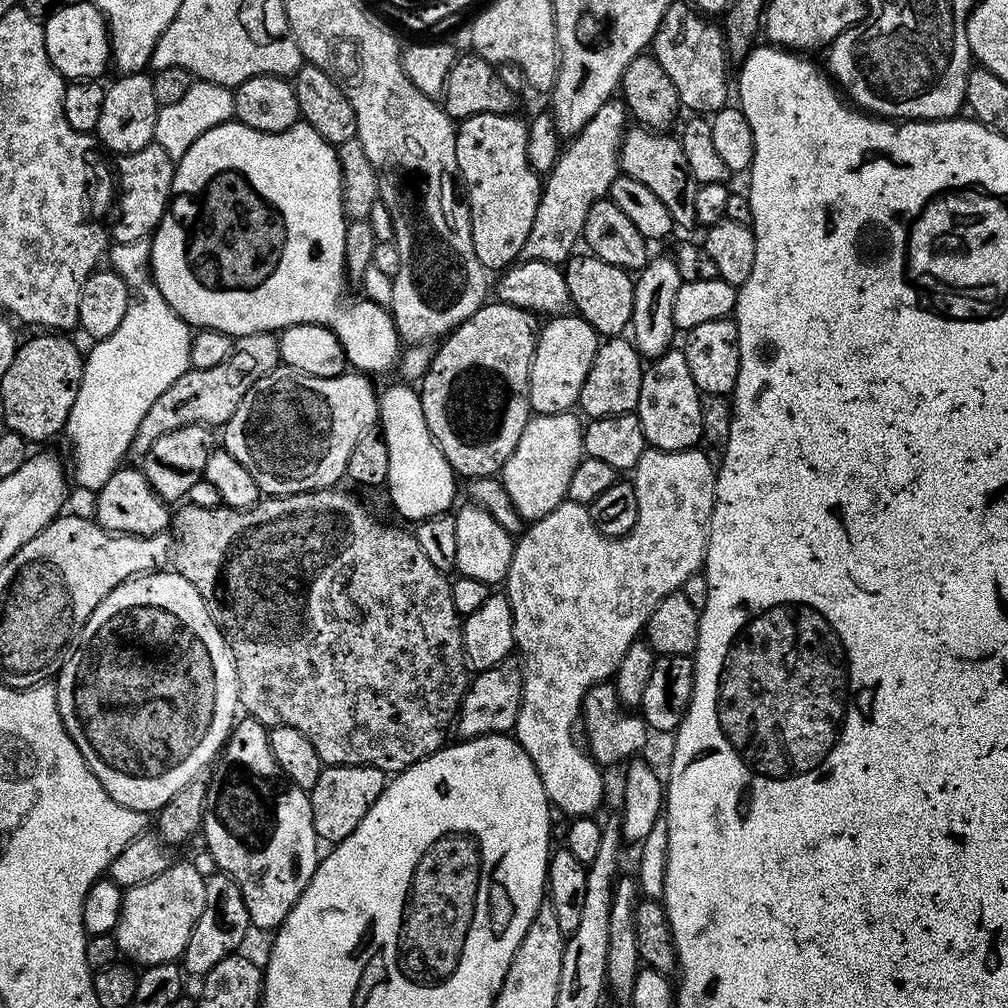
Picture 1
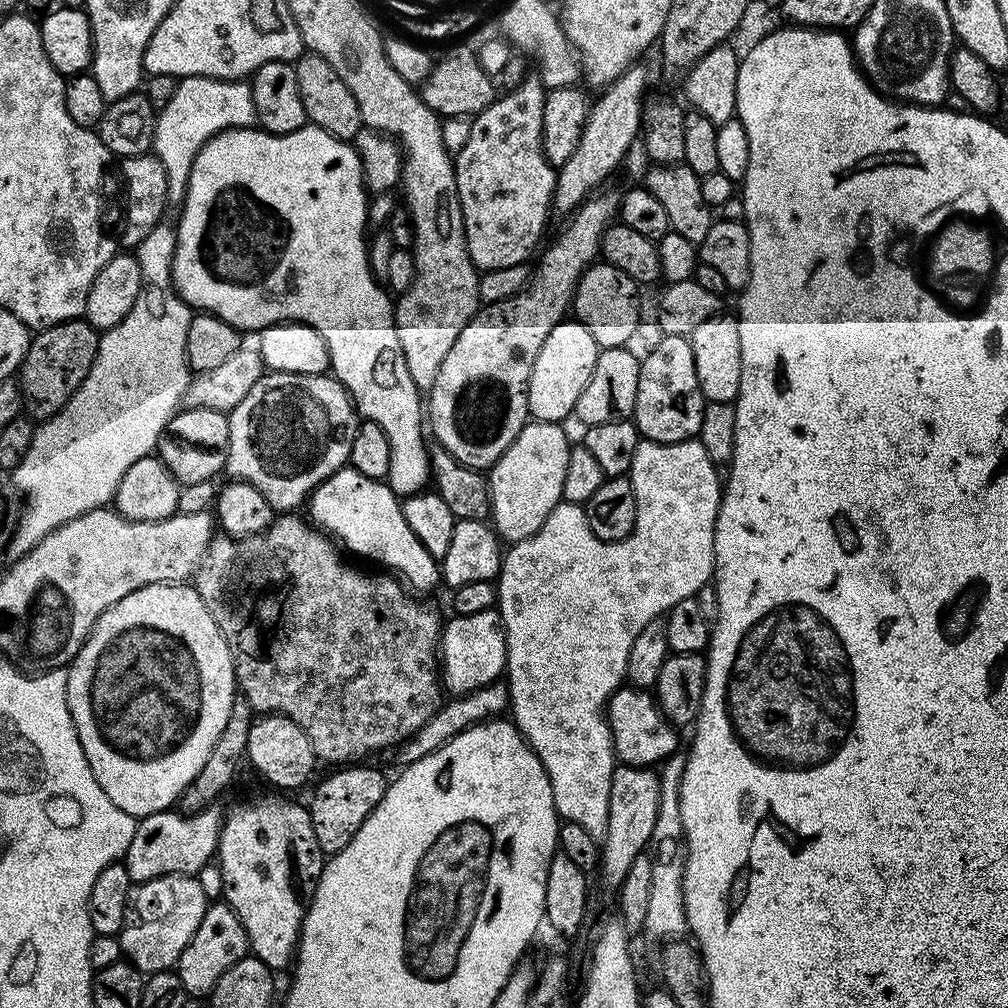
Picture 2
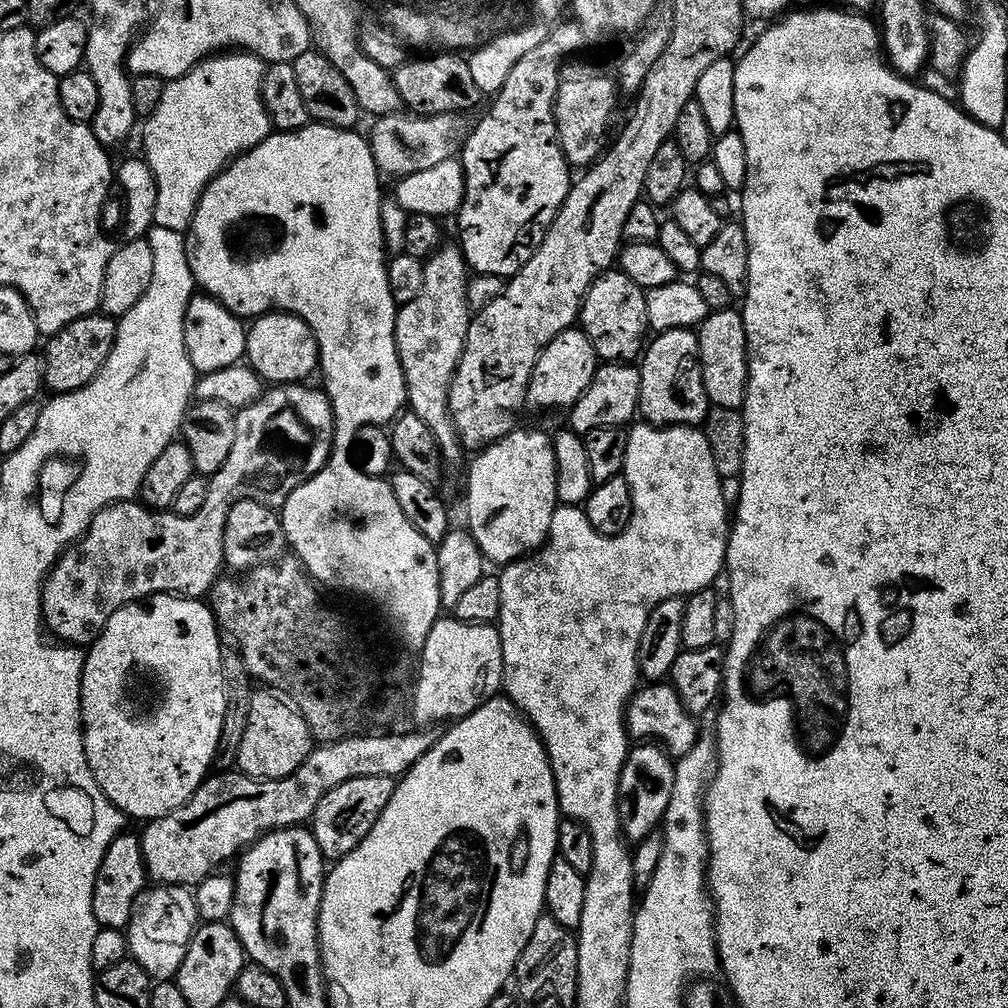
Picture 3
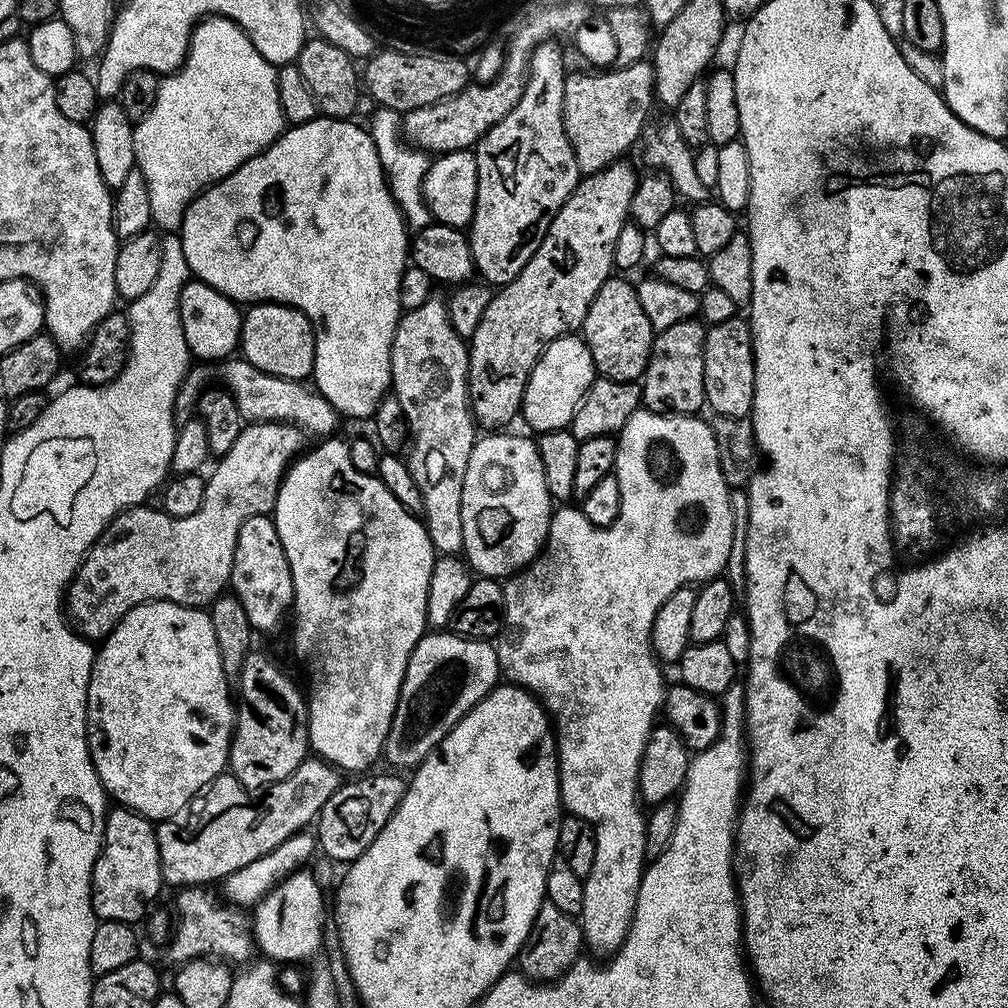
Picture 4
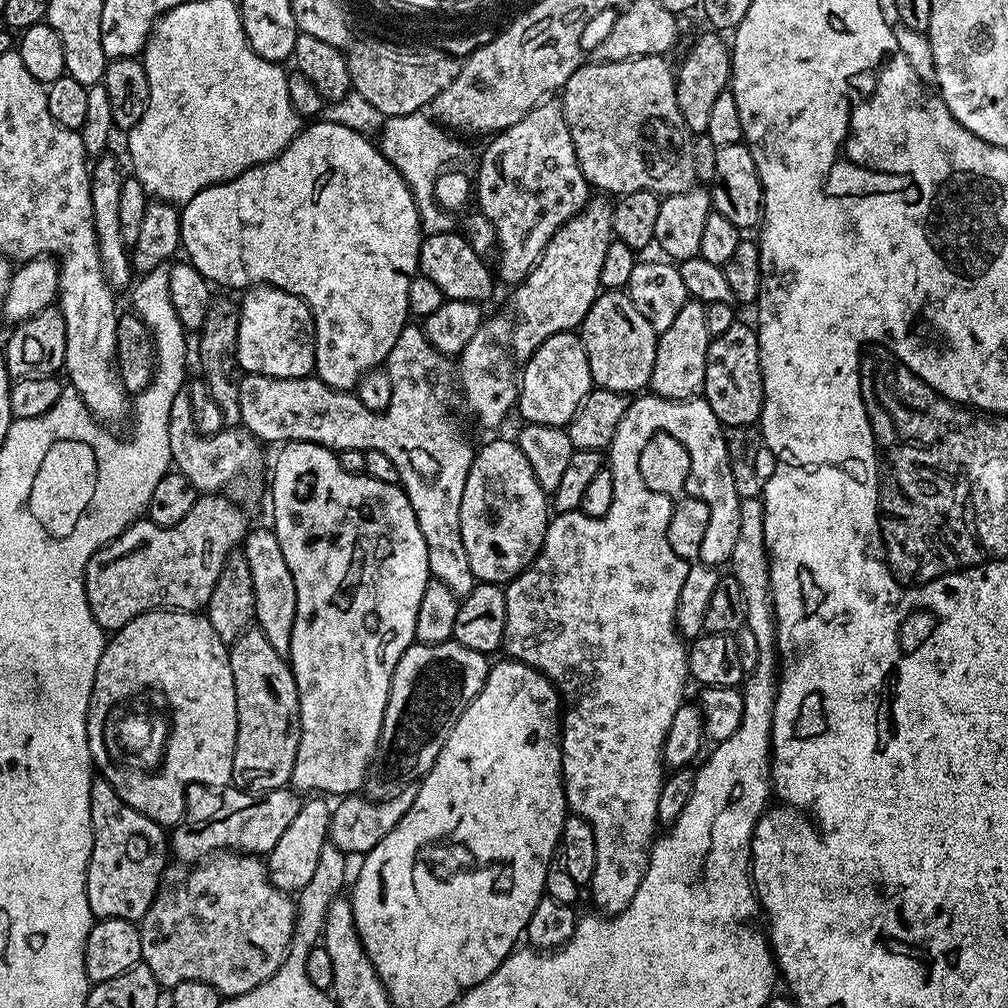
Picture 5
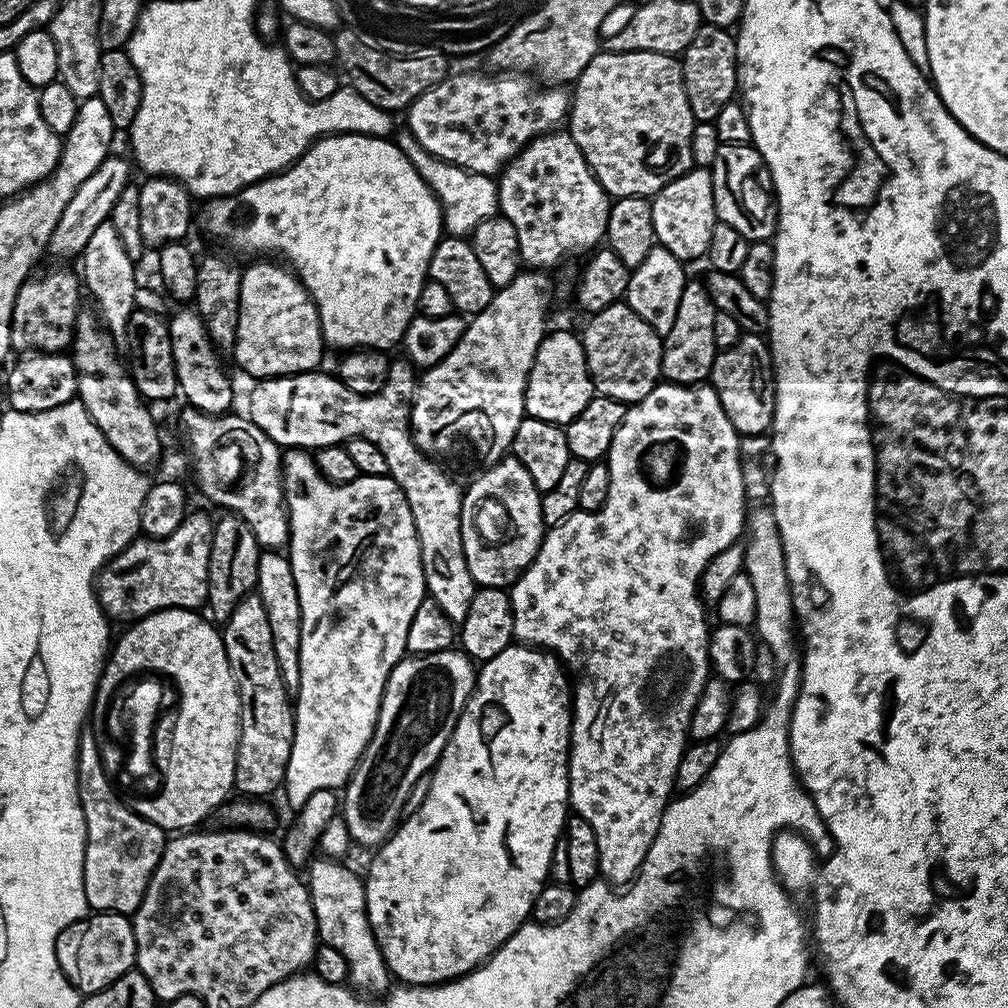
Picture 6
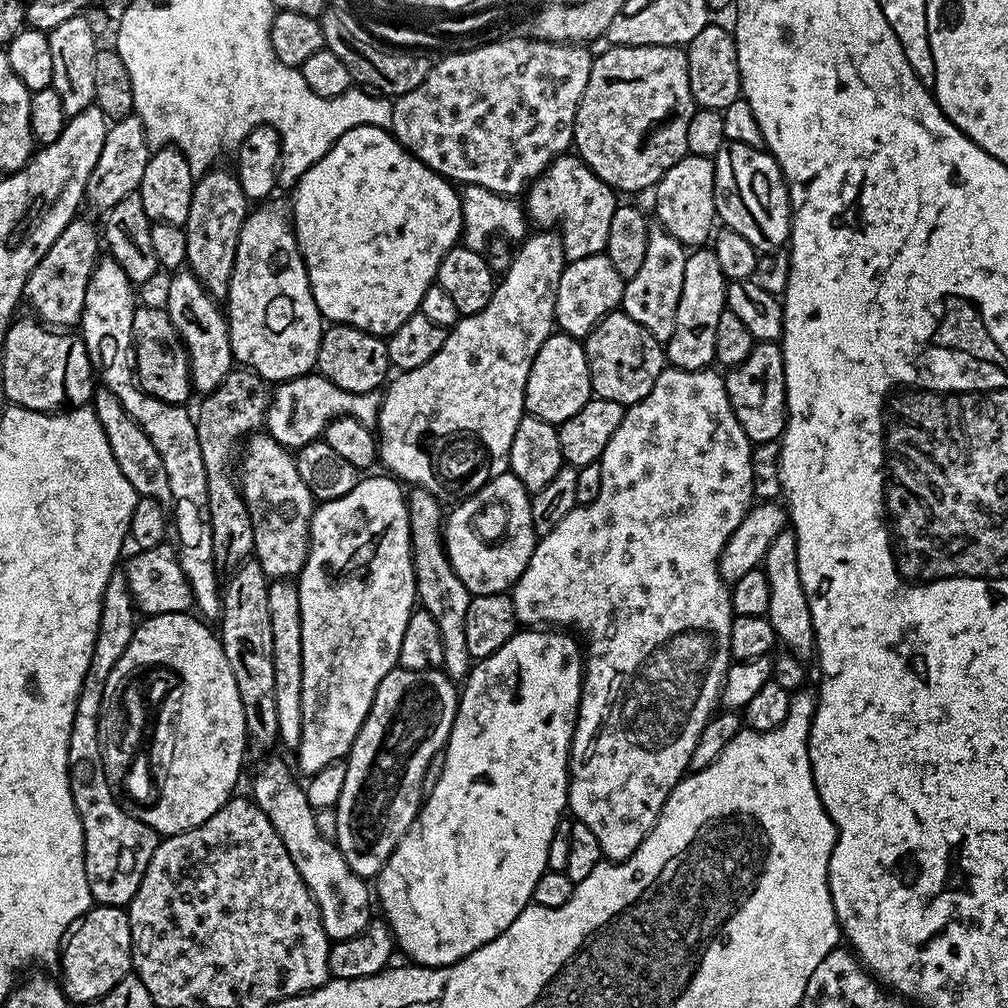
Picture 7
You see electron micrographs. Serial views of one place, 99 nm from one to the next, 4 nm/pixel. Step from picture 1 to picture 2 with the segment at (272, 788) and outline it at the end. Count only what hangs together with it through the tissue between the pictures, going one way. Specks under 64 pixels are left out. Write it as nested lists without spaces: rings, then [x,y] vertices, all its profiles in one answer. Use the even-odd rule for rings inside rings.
[[[268,796],[229,811],[220,831],[216,856],[224,883],[223,899],[232,907],[234,914],[238,914],[248,935],[251,955],[273,970],[287,969],[296,955],[304,916],[308,913],[308,904],[326,863],[325,853],[321,852],[314,834],[311,811],[292,800],[271,800]]]

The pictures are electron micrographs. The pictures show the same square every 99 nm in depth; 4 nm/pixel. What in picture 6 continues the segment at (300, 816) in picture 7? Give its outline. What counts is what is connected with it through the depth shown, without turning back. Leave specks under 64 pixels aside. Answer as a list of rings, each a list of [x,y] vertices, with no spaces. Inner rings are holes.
[[[316,858],[307,865],[306,883],[312,895],[316,935],[320,944],[334,946],[348,967],[347,983],[360,994],[383,994],[389,991],[394,977],[382,958],[382,950],[372,933],[366,910],[364,880],[356,877],[340,860]]]

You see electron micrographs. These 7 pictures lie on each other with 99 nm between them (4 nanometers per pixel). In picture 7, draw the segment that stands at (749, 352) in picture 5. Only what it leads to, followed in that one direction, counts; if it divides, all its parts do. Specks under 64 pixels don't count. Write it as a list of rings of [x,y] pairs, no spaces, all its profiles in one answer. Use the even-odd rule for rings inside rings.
[[[776,342],[753,343],[750,354],[742,363],[727,369],[724,376],[726,394],[738,418],[738,426],[753,445],[779,440],[784,434],[784,423],[788,421],[786,406],[786,378],[784,377],[784,349]]]

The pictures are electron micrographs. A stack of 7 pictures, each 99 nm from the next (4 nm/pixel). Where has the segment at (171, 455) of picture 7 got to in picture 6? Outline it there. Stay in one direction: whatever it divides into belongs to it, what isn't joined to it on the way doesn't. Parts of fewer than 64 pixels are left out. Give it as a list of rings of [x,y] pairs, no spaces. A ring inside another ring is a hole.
[[[111,219],[102,222],[98,230],[90,237],[90,242],[86,242],[84,251],[79,257],[78,263],[84,267],[82,271],[82,284],[92,295],[95,311],[102,321],[107,333],[113,341],[120,342],[127,337],[130,314],[136,311],[136,281],[137,265],[126,254],[126,246],[122,246],[122,238],[118,238],[118,230],[114,230]]]

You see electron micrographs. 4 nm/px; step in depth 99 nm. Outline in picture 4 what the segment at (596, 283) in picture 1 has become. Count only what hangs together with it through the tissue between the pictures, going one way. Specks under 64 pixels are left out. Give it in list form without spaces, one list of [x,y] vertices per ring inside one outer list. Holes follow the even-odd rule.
[[[619,275],[609,276],[606,282],[602,282],[602,290],[594,294],[594,302],[590,302],[590,310],[586,310],[582,338],[590,350],[597,373],[603,379],[636,382],[643,377],[652,356],[654,333],[650,318],[646,318],[642,310],[642,302],[638,302],[636,284]]]

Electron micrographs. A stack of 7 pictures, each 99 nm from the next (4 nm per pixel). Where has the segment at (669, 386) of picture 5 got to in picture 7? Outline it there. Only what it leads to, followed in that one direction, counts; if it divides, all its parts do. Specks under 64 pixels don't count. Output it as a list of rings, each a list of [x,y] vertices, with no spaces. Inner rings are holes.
[[[701,246],[688,252],[686,270],[682,273],[682,298],[678,298],[678,318],[674,318],[674,334],[666,345],[666,360],[673,368],[681,368],[687,372],[697,372],[708,368],[715,361],[714,337],[718,334],[718,318],[726,311],[724,299],[728,281],[722,274],[722,266],[718,266],[718,258],[711,247]]]

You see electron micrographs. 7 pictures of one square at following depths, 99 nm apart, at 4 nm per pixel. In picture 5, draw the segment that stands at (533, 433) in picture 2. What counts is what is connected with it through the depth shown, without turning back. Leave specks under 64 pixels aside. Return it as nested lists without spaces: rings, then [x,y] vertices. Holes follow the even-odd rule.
[[[511,439],[508,440],[492,440],[489,444],[479,445],[478,451],[472,457],[472,469],[466,478],[466,490],[462,494],[462,542],[466,542],[466,554],[470,558],[470,570],[476,575],[477,581],[485,584],[507,585],[508,581],[520,575],[524,569],[529,568],[536,555],[540,553],[540,548],[544,545],[546,538],[546,530],[548,529],[548,521],[550,519],[550,500],[546,493],[542,490],[542,486],[538,486],[538,478],[534,478],[534,470],[530,470],[530,462],[526,462],[526,454],[522,454],[522,450]]]

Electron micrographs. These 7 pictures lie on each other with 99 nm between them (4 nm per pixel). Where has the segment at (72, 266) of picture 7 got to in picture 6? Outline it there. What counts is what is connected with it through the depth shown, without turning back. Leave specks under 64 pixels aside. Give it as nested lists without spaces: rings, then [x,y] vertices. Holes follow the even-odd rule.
[[[52,266],[49,272],[33,275],[25,280],[18,290],[18,298],[14,298],[14,310],[10,322],[10,342],[12,352],[16,354],[31,354],[33,352],[63,352],[67,353],[76,337],[76,319],[80,317],[80,292],[82,296],[82,280],[68,269],[68,266]]]

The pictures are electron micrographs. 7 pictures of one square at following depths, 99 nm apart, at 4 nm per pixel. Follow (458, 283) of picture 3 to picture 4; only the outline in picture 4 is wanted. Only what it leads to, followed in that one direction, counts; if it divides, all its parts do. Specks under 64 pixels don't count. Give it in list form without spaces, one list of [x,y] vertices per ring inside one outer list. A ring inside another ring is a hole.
[[[443,299],[427,300],[418,306],[418,310],[410,310],[401,315],[390,350],[390,366],[390,388],[398,402],[402,402],[402,414],[406,414],[408,423],[410,443],[406,448],[406,459],[410,474],[414,474],[414,482],[422,494],[424,528],[437,553],[459,553],[464,546],[462,482],[466,482],[466,466],[478,439],[478,425],[468,403],[468,346],[465,337],[454,330],[448,305]]]

